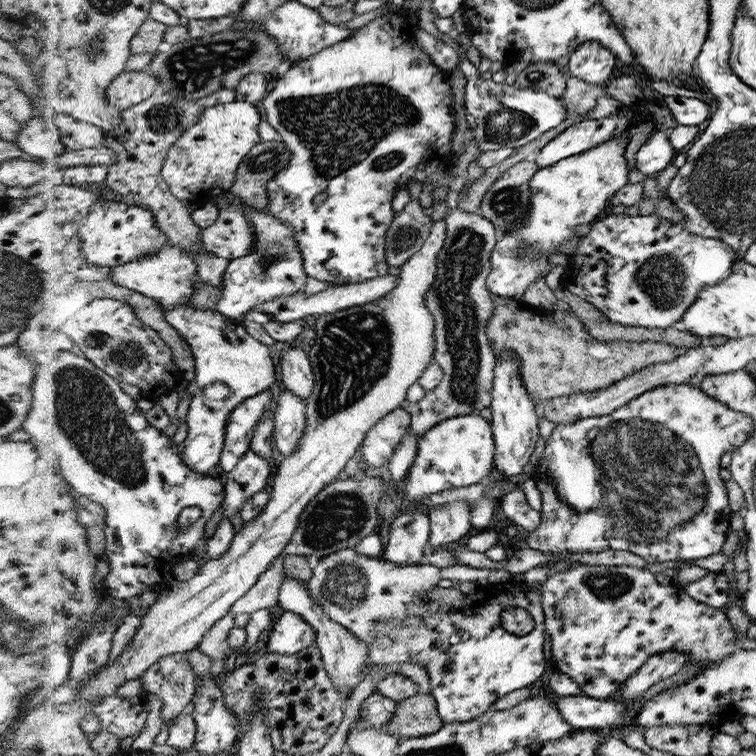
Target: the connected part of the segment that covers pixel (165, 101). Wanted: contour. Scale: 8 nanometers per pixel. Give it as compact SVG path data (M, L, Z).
M230 86L208 98L190 101L176 98L165 91L162 95L150 97L142 104L123 111L122 124L113 132L107 133L105 145L112 147L118 155L117 163L111 166L107 178L112 195L116 198L121 195L130 196L138 205L154 213L169 240L185 251L190 251L197 258L201 278L208 284L221 288L225 286L225 276L233 261L208 252L200 243L203 228L194 220L188 203L182 202L183 200L174 194L163 171L172 147L193 127L195 121L202 118L207 108L236 102L237 98L237 89Z

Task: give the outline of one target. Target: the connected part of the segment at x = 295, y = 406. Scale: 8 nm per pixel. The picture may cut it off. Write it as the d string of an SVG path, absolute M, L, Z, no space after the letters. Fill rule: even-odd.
M286 388L276 405L276 450L281 458L292 457L306 428L305 402Z

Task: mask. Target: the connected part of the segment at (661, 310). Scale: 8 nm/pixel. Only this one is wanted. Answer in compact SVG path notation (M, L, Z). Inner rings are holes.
M624 213L619 215L610 214L599 220L596 224L592 224L590 232L584 237L581 237L576 248L576 252L570 255L570 264L565 268L565 273L562 275L561 285L562 288L573 292L576 296L583 298L592 306L596 307L604 316L607 316L612 322L624 326L644 326L644 328L666 328L672 326L674 322L680 322L685 316L685 312L689 310L699 298L699 292L703 286L712 287L717 286L723 282L732 273L733 264L737 262L737 252L734 252L729 244L723 240L713 239L710 237L703 237L690 233L689 230L683 225L669 221L668 219L659 217L658 215L637 215L630 216Z

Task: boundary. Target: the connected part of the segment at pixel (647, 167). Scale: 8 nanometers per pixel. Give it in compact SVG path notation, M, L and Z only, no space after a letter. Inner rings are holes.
M653 130L636 154L635 167L645 175L656 176L673 163L676 155L677 150L670 144L668 132Z

